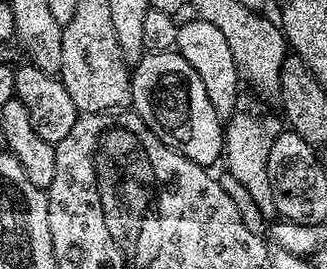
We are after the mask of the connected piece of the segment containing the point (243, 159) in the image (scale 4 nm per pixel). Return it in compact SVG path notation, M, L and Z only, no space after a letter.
M236 109L235 113L230 115L225 122L225 170L231 173L249 192L250 198L257 204L261 210L261 216L264 220L271 220L276 217L274 206L273 184L270 180L269 168L269 150L273 146L273 142L277 140L281 131L281 122L278 117L274 118L271 114L254 114L251 110Z

